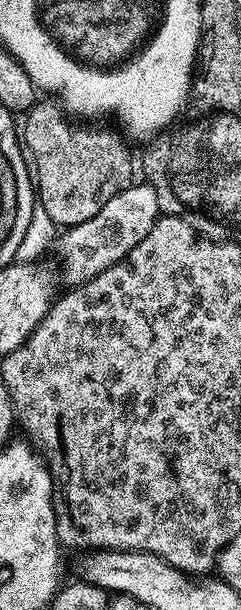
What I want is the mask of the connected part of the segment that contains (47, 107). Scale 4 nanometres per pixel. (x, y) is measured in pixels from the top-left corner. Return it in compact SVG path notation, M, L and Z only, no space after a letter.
M54 99L35 101L33 107L26 110L24 120L26 122L23 125L21 122L20 125L20 141L32 166L32 185L36 190L36 201L44 207L44 211L48 211L54 226L69 227L92 219L96 211L100 211L100 207L108 203L108 199L115 197L121 189L127 189L135 180L135 158L134 161L130 158L129 151L122 143L123 138L117 132L97 133L94 129L77 129L70 125L71 118Z

